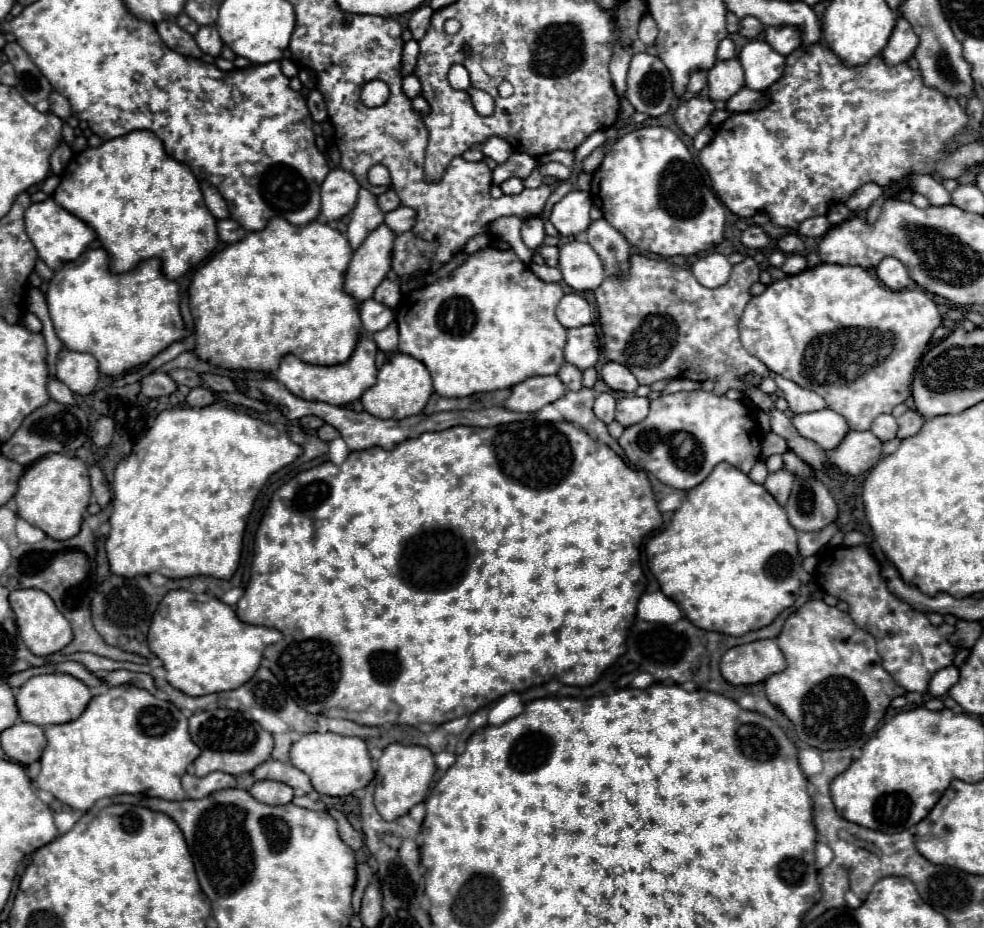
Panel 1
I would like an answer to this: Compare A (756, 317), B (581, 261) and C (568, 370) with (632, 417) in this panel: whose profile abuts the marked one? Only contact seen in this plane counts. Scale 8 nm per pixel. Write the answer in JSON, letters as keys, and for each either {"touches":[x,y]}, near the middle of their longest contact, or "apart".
{"A":"apart","B":"apart","C":"apart"}

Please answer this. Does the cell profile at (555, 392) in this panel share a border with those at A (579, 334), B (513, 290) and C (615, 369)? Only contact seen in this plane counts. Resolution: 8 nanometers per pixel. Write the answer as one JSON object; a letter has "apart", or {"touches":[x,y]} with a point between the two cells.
{"A":"apart","B":{"touches":[531,376]},"C":"apart"}

